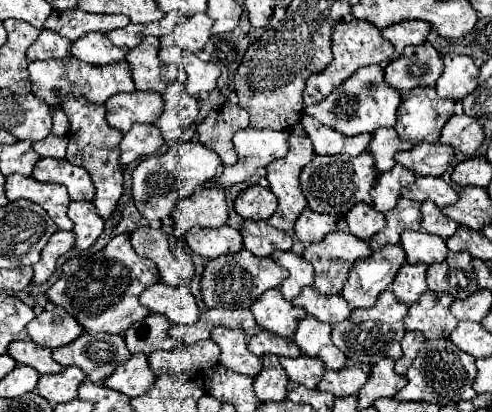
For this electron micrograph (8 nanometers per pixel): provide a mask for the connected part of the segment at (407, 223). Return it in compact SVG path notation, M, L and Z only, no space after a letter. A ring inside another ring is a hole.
M401 199L391 211L385 213L385 219L387 219L387 229L377 233L369 241L369 247L373 251L381 249L387 243L399 243L401 233L405 229L419 231L421 229L421 203L413 199Z

